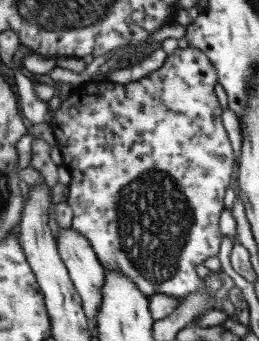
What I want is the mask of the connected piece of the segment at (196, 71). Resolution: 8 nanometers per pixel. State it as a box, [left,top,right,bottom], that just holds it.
[51,47,233,304]

